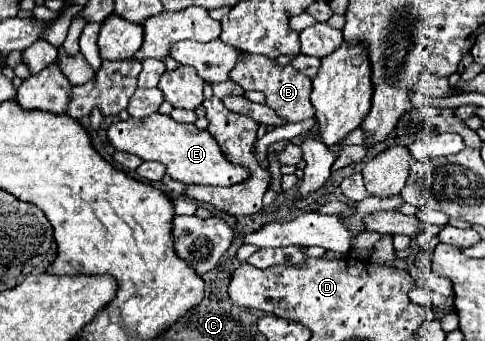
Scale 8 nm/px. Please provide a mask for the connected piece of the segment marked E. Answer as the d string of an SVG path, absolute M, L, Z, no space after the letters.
M152 113L146 119L134 119L112 123L108 129L110 143L128 153L136 153L144 161L160 161L166 165L166 175L186 185L236 185L250 177L250 171L242 165L234 165L224 159L220 145L208 131L196 129L196 125L184 125L174 121L170 115Z

